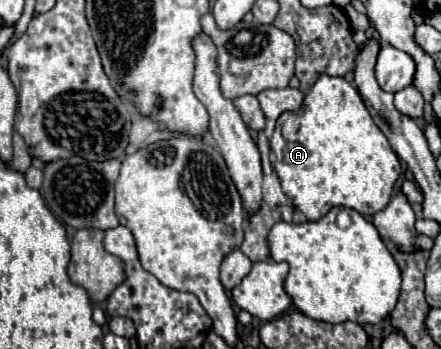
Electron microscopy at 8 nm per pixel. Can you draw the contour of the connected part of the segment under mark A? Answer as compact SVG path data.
M320 75L314 87L306 93L302 107L278 117L270 147L276 155L274 171L282 183L284 195L300 213L306 215L308 221L318 221L332 207L350 207L362 215L374 215L390 203L400 177L400 161L396 153L372 121L356 87L352 87L344 77Z

